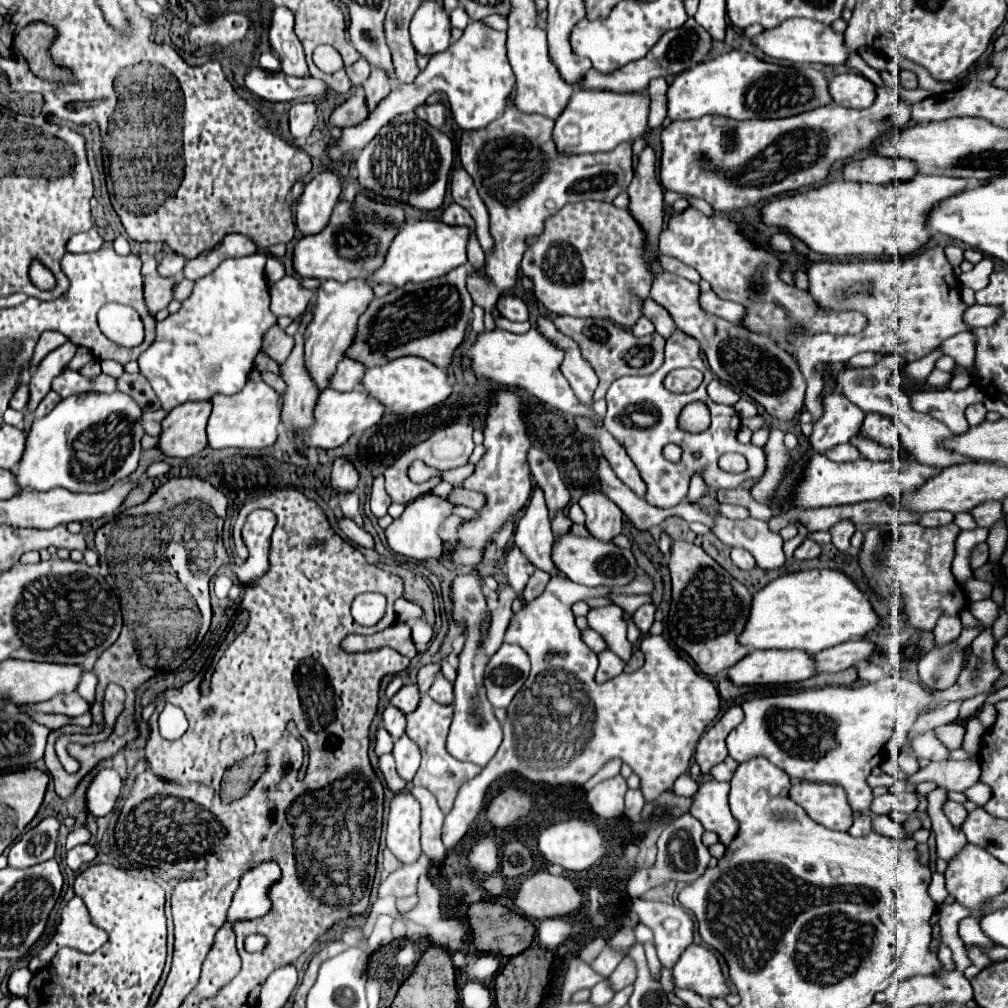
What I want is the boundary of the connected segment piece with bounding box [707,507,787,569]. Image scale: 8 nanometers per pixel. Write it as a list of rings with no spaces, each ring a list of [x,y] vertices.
[[[707,509],[715,517],[715,535],[729,547],[747,549],[761,569],[779,569],[785,565],[783,557],[783,539],[779,533],[771,531],[765,521],[753,517],[743,521],[729,521],[719,517],[713,509]]]

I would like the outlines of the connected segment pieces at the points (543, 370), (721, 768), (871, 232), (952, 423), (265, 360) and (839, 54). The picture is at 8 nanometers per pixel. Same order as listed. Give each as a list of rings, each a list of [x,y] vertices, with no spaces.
[[[531,327],[523,335],[509,333],[503,329],[485,331],[479,335],[477,343],[465,351],[465,355],[469,355],[473,359],[473,369],[477,375],[483,375],[491,381],[497,381],[499,385],[505,385],[505,387],[525,389],[527,393],[535,395],[539,401],[549,403],[551,407],[555,407],[559,411],[595,419],[593,409],[581,407],[569,381],[563,377],[563,373],[559,369],[559,365],[565,357],[565,351],[561,347],[557,347],[555,343],[551,343],[545,335],[541,335],[537,327]]]
[[[727,757],[725,761],[721,761],[721,765],[715,765],[715,767],[711,769],[711,777],[713,777],[715,781],[731,781],[737,765],[739,765],[739,763],[737,763],[733,757]]]
[[[923,175],[909,181],[899,183],[883,183],[883,185],[871,185],[871,183],[853,183],[853,181],[835,181],[825,183],[821,187],[795,193],[789,197],[779,197],[769,201],[763,207],[763,221],[767,225],[775,225],[779,229],[785,229],[799,239],[803,239],[813,251],[829,257],[881,257],[881,255],[911,255],[919,251],[923,245],[929,243],[931,233],[927,229],[927,215],[945,199],[963,193],[967,189],[967,179],[959,177],[943,177],[943,175]]]
[[[969,385],[965,391],[959,393],[951,389],[925,389],[909,391],[907,395],[915,411],[939,419],[953,433],[965,433],[965,429],[969,429],[969,423],[965,419],[965,407],[985,401],[985,393],[977,385]]]
[[[263,351],[257,355],[257,359],[255,359],[255,367],[259,369],[259,371],[271,371],[271,373],[275,373],[275,375],[279,375],[281,373],[281,365],[277,363],[277,361],[273,361],[271,357],[267,357]]]
[[[789,19],[775,29],[765,29],[765,33],[753,37],[753,43],[761,47],[769,57],[787,59],[791,63],[823,63],[823,65],[845,65],[853,49],[845,45],[845,35],[837,33],[831,25],[815,19]]]

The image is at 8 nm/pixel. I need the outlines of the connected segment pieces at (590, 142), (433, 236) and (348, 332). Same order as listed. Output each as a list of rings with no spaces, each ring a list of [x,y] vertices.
[[[607,89],[575,91],[565,113],[555,121],[553,139],[561,153],[597,153],[611,151],[619,143],[633,143],[647,131],[649,95],[639,93],[611,93]]]
[[[423,219],[417,223],[407,223],[401,233],[393,239],[389,247],[385,265],[369,277],[373,283],[393,283],[395,287],[405,285],[407,281],[429,281],[435,277],[443,277],[455,267],[467,263],[467,241],[469,241],[469,227],[459,225],[445,225],[443,221]]]
[[[353,279],[347,283],[339,281],[321,283],[317,291],[315,317],[305,327],[305,367],[313,383],[319,387],[319,391],[325,391],[329,387],[337,363],[345,359],[347,349],[353,345],[353,339],[357,335],[357,321],[373,299],[375,299],[373,287],[365,279]]]

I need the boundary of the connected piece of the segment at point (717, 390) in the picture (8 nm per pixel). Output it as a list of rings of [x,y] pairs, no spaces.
[[[713,379],[709,383],[707,393],[715,403],[725,403],[725,405],[735,405],[740,399],[739,393],[731,385],[722,382],[720,379]]]

